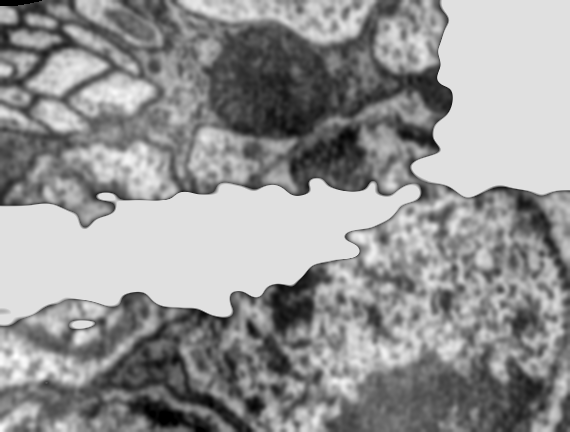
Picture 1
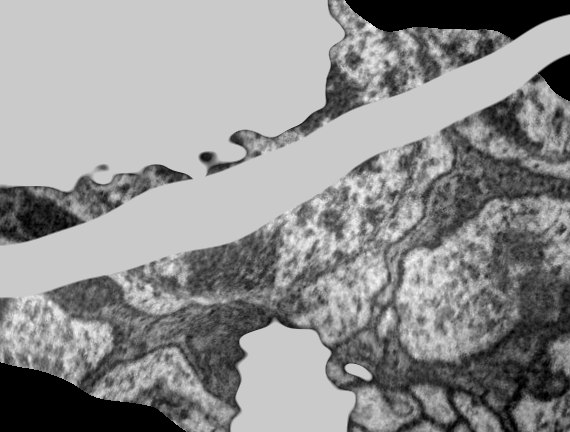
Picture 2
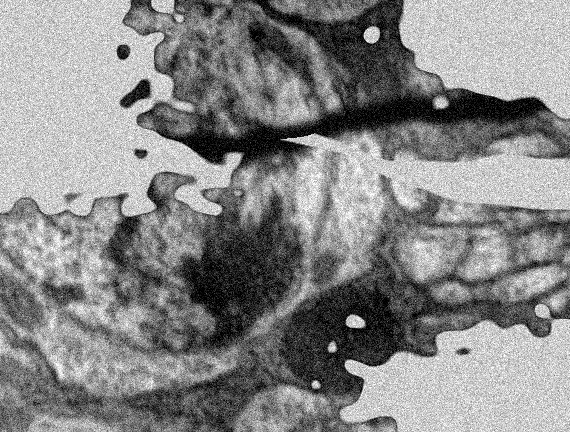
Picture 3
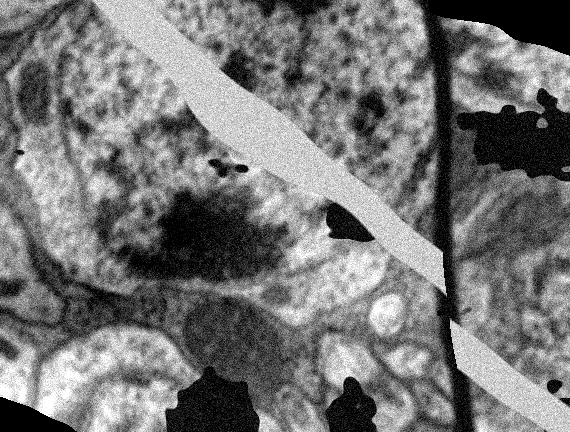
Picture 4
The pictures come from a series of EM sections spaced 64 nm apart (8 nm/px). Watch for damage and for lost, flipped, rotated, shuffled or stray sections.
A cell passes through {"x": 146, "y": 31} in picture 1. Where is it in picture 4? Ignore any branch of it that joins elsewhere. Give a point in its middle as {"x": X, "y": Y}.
{"x": 300, "y": 412}

